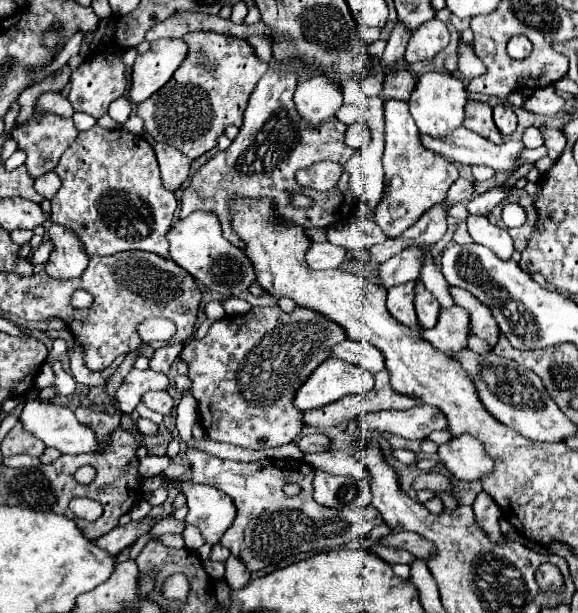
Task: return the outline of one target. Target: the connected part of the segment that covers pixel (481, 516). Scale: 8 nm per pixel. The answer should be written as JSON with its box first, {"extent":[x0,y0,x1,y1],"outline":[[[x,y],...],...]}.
{"extent":[472,492,504,540],"outline":[[[480,492],[476,496],[476,502],[472,504],[474,514],[478,524],[486,530],[486,534],[492,540],[504,540],[504,536],[500,534],[500,526],[498,526],[498,518],[500,518],[500,508],[498,504],[492,500],[492,496],[488,496],[486,492]]]}

